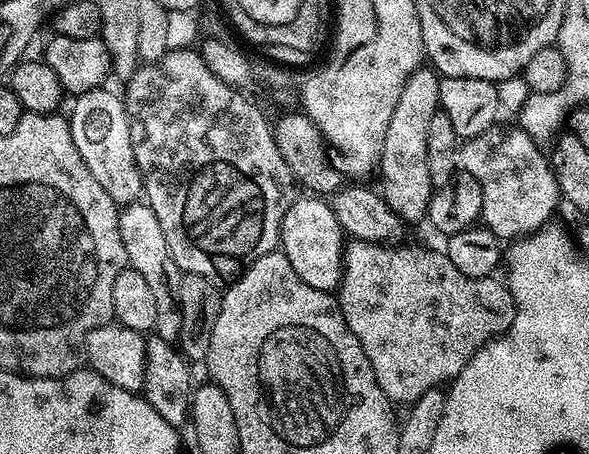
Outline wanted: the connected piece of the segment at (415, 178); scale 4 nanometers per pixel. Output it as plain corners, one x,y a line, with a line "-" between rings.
432,66
418,67
399,95
399,105
395,105
391,125
387,127
387,137
383,141
379,194
405,225
417,223
420,219
422,222
428,216
429,202
435,190
431,185
431,169
427,169
427,132
431,129
431,117
435,117
441,106
440,84
438,72

